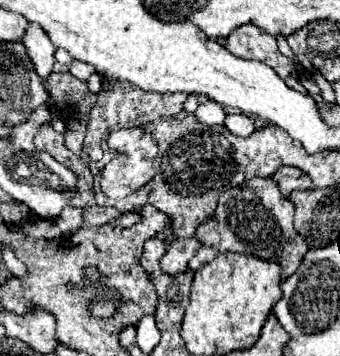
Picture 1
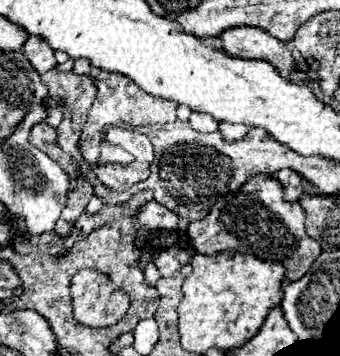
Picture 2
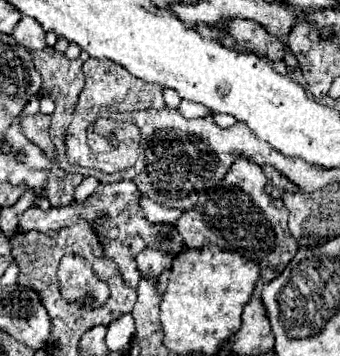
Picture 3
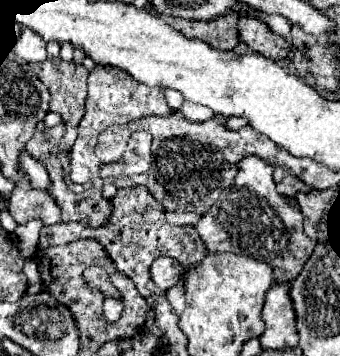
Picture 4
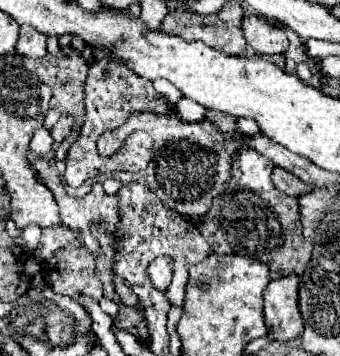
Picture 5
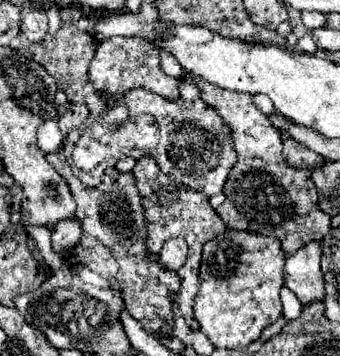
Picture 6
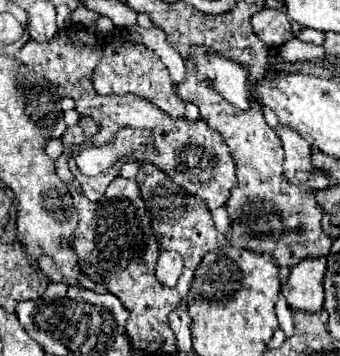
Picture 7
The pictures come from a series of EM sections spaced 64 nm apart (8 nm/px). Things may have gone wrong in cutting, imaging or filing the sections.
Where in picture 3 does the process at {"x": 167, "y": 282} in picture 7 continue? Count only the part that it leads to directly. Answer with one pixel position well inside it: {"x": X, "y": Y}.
{"x": 151, "y": 263}

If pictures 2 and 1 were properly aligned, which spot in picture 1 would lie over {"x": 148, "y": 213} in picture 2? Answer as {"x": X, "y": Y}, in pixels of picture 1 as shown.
{"x": 147, "y": 214}

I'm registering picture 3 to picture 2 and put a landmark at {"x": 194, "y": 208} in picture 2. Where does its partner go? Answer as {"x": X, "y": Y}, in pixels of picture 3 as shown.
{"x": 181, "y": 202}

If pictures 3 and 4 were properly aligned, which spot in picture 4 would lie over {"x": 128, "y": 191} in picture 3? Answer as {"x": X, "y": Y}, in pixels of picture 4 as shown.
{"x": 141, "y": 200}

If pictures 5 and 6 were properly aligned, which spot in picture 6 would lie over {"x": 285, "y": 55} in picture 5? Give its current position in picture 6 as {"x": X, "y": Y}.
{"x": 288, "y": 30}

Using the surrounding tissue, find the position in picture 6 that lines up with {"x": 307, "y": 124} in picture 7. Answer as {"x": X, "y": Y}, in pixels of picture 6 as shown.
{"x": 302, "y": 104}

